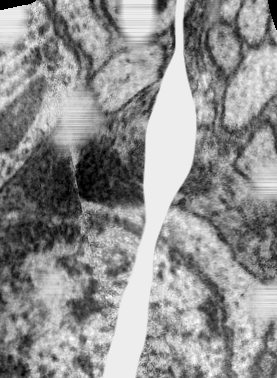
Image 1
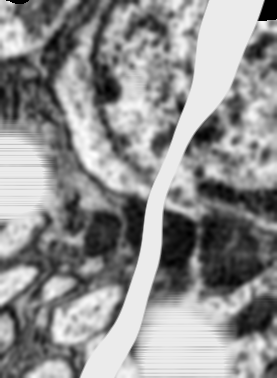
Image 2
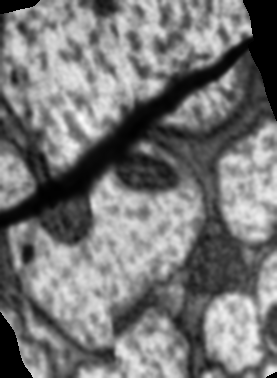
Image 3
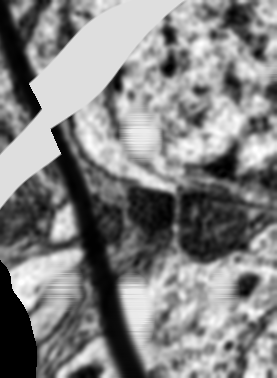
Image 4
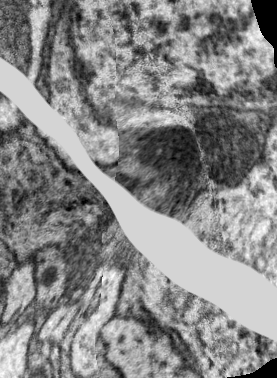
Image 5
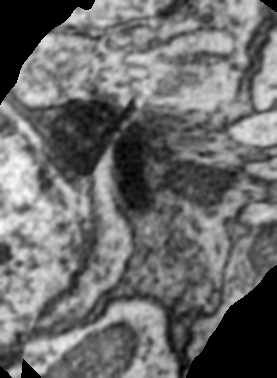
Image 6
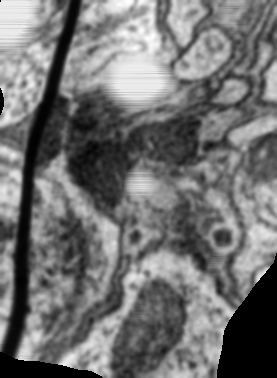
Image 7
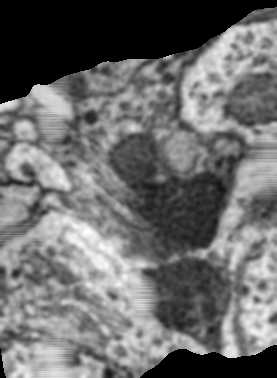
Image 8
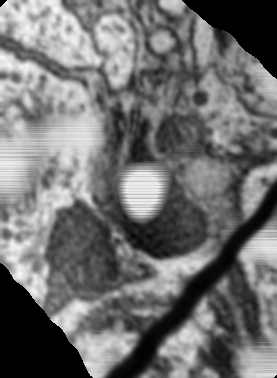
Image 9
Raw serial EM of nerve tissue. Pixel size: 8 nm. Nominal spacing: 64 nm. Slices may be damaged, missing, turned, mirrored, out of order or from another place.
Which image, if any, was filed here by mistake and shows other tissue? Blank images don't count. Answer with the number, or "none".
3

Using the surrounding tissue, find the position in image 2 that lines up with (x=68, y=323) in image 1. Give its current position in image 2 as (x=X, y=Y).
(x=243, y=108)

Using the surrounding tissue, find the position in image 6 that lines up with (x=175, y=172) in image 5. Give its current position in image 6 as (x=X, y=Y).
(x=153, y=140)

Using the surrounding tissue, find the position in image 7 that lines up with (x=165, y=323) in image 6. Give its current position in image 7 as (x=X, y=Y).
(x=191, y=277)

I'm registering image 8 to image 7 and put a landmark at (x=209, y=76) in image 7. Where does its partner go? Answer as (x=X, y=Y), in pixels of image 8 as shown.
(x=56, y=161)

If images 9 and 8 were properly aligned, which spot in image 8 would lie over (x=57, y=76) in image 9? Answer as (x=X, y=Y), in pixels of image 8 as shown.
(x=28, y=227)

